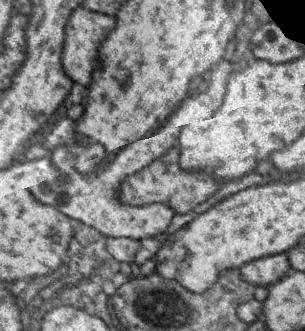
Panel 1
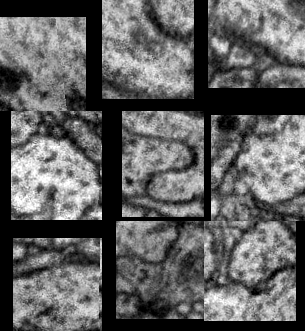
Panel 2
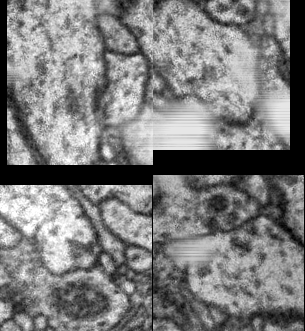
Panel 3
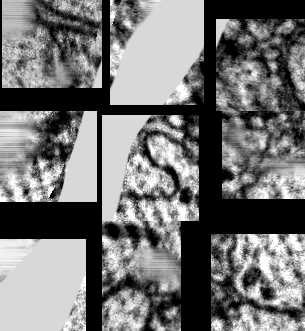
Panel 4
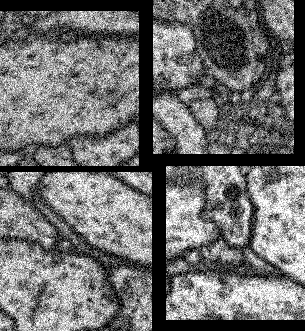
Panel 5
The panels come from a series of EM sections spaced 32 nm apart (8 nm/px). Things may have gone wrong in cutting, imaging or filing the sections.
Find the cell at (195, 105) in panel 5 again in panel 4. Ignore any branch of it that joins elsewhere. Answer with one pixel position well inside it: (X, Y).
(252, 141)

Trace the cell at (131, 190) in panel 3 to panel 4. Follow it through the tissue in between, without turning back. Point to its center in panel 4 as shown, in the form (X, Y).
(89, 61)

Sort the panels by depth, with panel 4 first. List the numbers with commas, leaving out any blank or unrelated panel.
4, 2, 3, 1, 5

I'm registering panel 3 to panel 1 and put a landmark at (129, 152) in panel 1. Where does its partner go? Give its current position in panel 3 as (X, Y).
(20, 147)

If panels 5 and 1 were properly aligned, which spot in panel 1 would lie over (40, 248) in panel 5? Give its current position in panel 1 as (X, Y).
(275, 149)

